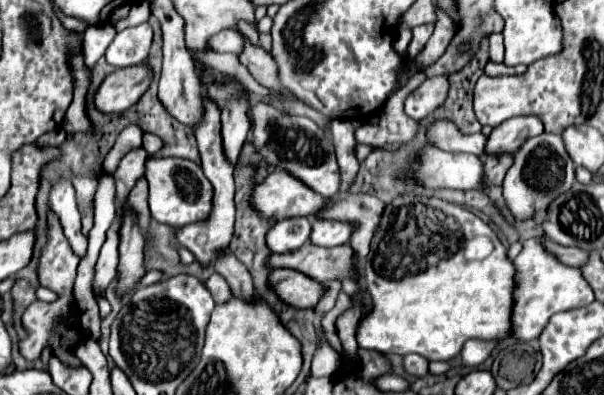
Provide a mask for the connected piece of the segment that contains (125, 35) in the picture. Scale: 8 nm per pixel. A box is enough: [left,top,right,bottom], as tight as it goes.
[106,24,152,68]

